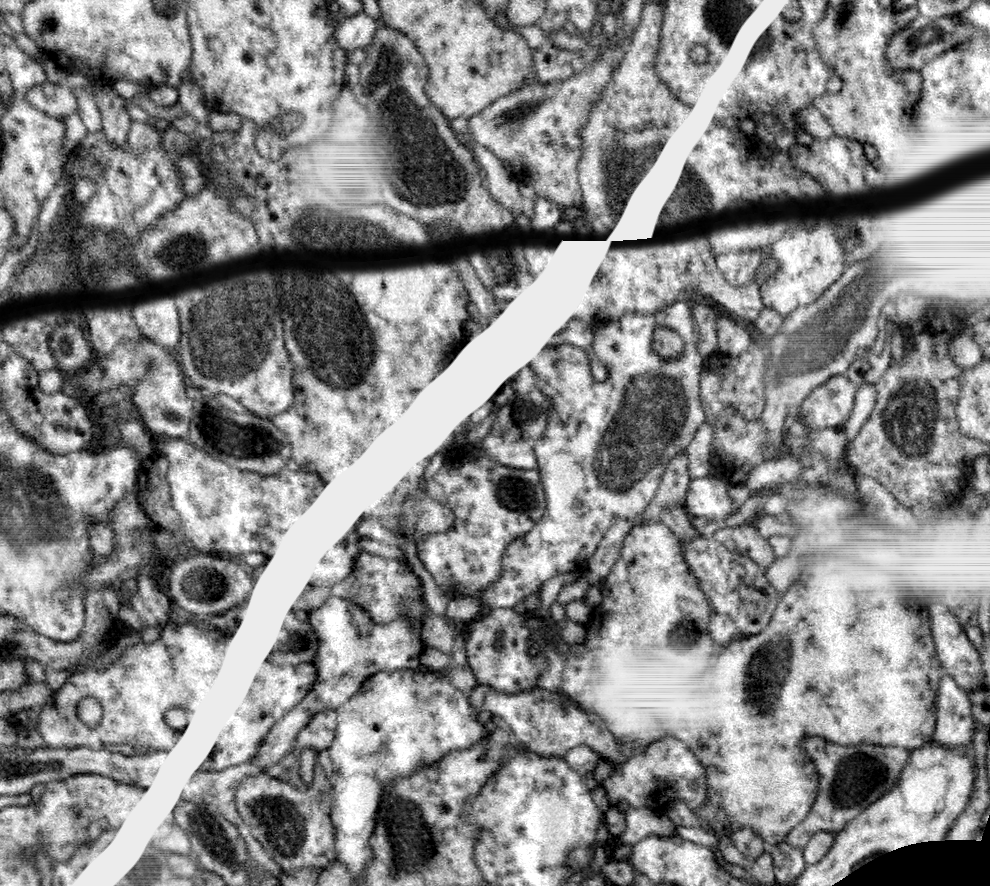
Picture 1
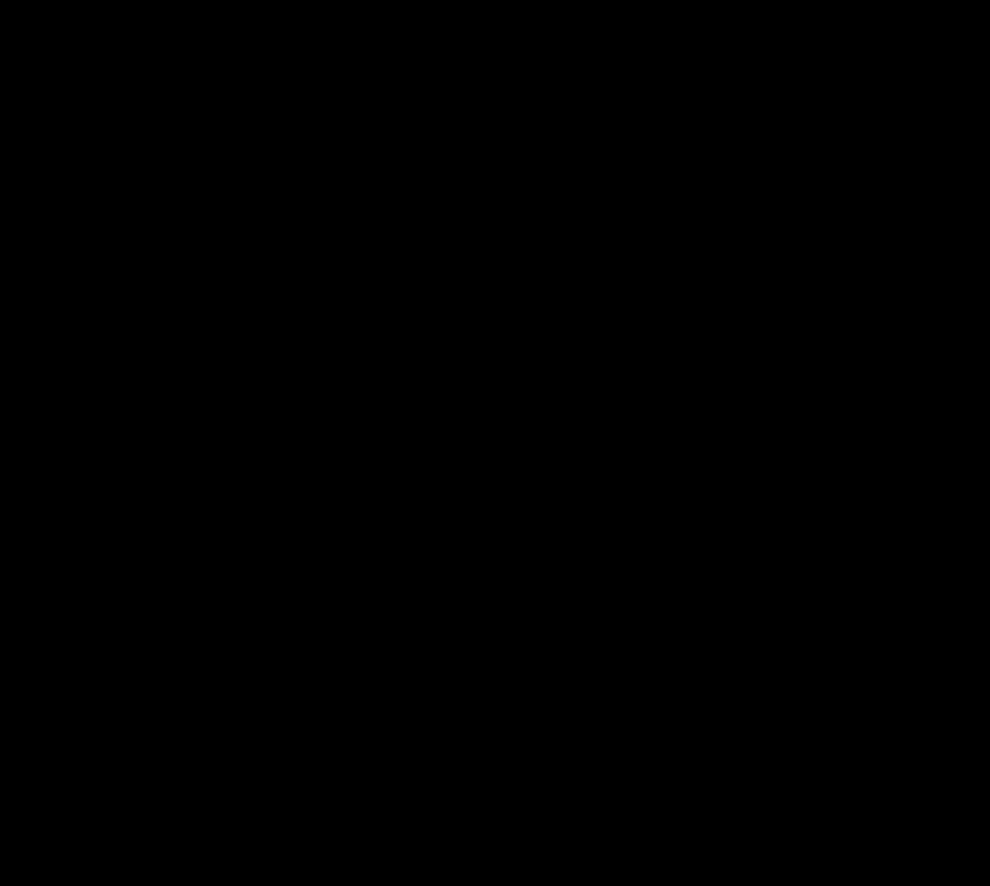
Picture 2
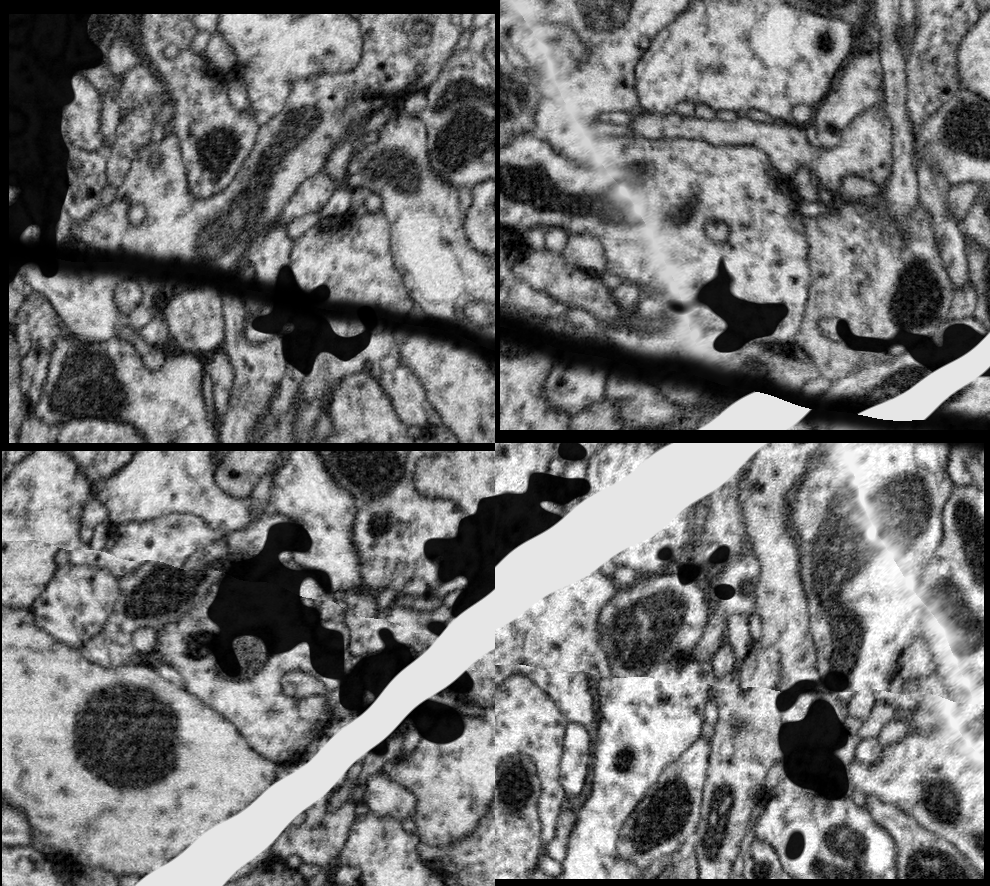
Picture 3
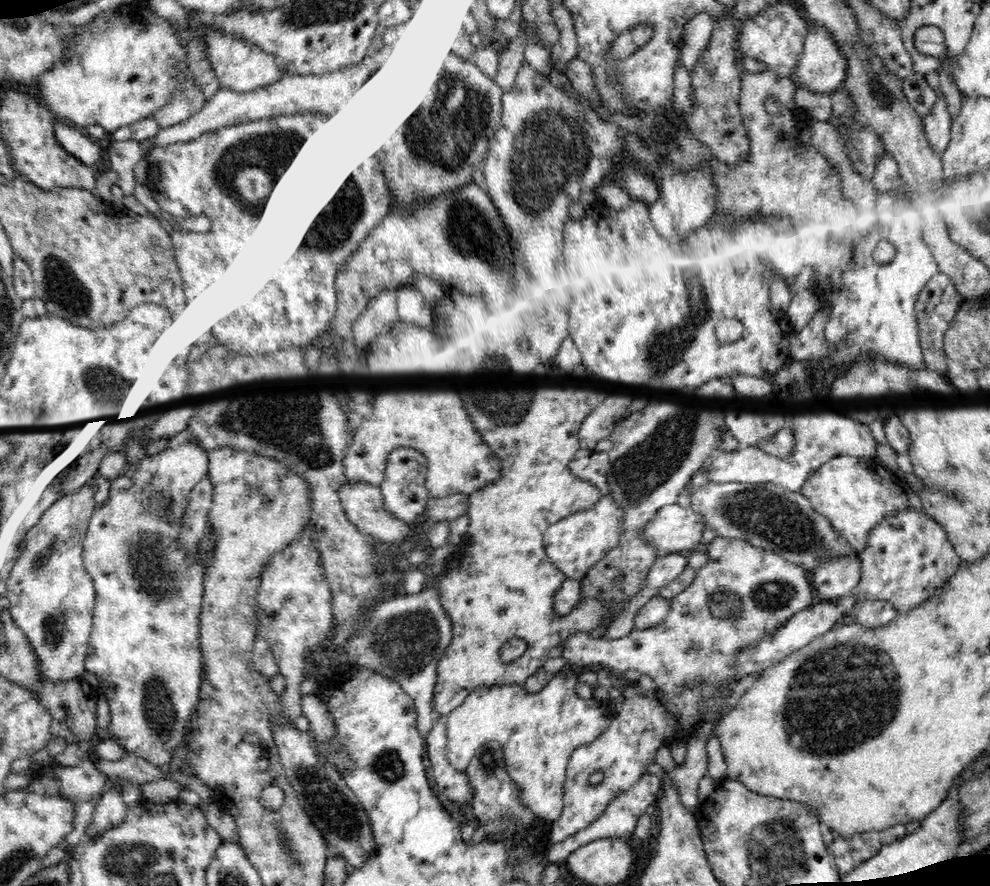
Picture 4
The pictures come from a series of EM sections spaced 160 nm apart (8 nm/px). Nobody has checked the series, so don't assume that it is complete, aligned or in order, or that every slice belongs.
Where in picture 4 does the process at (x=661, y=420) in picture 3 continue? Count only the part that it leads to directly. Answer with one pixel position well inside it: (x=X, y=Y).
(x=404, y=490)

